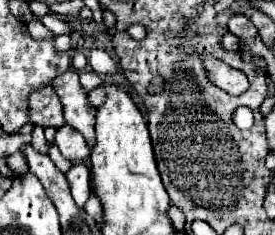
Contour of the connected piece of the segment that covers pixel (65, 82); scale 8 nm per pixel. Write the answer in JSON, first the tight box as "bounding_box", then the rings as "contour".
{"bounding_box":[52,69,96,147],"contour":[[[70,69],[62,75],[58,75],[52,81],[62,105],[64,105],[64,121],[80,131],[88,143],[88,147],[94,147],[94,119],[96,119],[96,107],[88,101],[88,91],[78,81],[78,71]]]}

